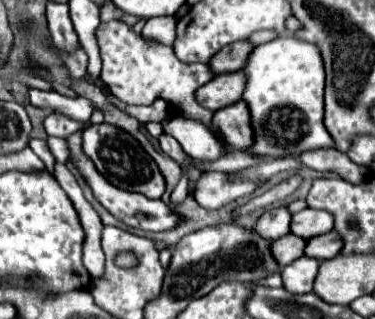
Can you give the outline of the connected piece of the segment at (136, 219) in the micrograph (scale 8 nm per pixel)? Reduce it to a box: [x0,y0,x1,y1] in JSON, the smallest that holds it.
[67,135,185,231]

